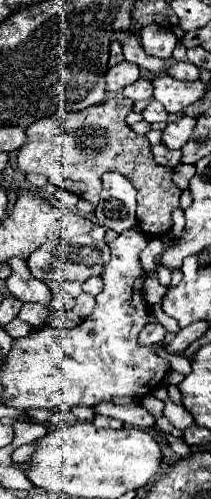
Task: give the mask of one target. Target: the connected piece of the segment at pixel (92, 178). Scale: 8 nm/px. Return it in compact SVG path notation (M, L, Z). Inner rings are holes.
M121 97L83 111L57 111L47 119L39 119L27 127L27 143L19 149L17 163L23 173L45 175L53 185L79 195L93 207L101 193L101 175L107 171L121 173L137 189L139 229L145 235L159 237L171 229L171 211L179 207L181 189L171 181L173 169L155 163L145 135L133 133L125 123L125 115L131 111L133 101Z

